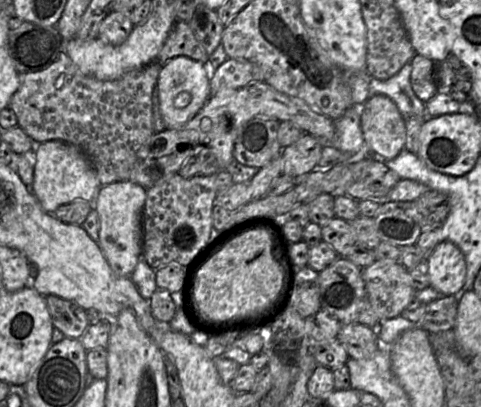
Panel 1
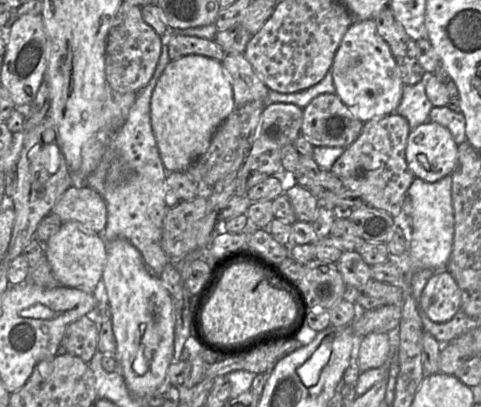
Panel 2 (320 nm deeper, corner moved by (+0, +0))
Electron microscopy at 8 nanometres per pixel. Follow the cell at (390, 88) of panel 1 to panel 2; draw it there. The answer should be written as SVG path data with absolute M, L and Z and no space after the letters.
M426 73L422 81L414 85L404 85L401 102L395 113L405 117L411 130L430 121L433 104L426 95L425 84L432 73Z

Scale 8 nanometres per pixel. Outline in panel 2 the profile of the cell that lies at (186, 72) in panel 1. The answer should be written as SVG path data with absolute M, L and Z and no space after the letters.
M195 54L170 61L151 98L151 126L166 171L185 171L208 150L216 130L235 111L231 81L222 62Z

